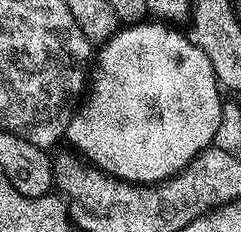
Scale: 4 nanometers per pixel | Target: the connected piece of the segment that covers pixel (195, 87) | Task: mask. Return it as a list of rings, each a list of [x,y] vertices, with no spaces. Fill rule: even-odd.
[[[141,22],[121,27],[116,35],[99,49],[100,77],[96,81],[94,81],[95,79],[91,81],[90,87],[86,92],[86,99],[72,113],[72,120],[68,124],[68,131],[66,133],[67,143],[72,143],[77,148],[73,149],[87,163],[93,164],[94,167],[100,169],[101,172],[105,172],[108,176],[115,176],[117,180],[127,180],[129,184],[159,184],[160,181],[168,180],[176,175],[177,172],[181,172],[199,152],[204,151],[205,148],[213,147],[216,135],[218,134],[218,122],[222,118],[222,110],[224,109],[222,89],[216,83],[216,75],[210,66],[210,58],[206,55],[203,48],[197,46],[187,35],[184,37],[182,33],[175,32],[172,29],[175,27],[169,26],[167,23],[148,23]]]

